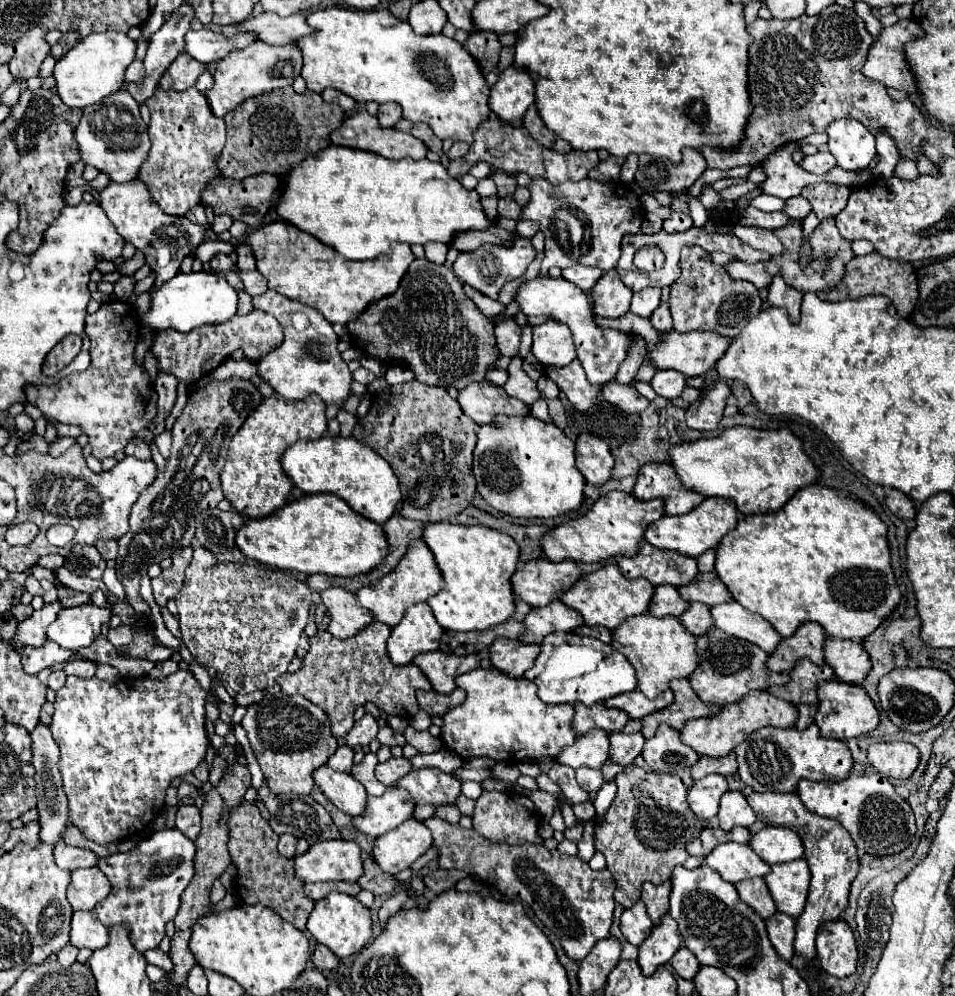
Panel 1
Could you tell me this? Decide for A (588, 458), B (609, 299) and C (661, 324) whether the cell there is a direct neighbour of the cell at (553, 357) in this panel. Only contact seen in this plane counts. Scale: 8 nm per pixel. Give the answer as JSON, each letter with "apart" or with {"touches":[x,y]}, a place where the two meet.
{"A":"apart","B":"apart","C":"apart"}

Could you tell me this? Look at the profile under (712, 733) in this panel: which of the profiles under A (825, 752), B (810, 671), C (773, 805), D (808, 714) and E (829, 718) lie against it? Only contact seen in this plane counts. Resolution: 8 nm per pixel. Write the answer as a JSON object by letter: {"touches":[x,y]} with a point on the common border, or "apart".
{"A":{"touches":[759,729]},"B":{"touches":[782,698]},"C":"apart","D":{"touches":[797,716]},"E":"apart"}

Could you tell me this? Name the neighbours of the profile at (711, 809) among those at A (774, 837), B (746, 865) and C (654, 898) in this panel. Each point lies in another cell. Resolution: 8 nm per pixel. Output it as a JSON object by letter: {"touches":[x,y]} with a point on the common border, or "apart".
{"A":"apart","B":"apart","C":"apart"}

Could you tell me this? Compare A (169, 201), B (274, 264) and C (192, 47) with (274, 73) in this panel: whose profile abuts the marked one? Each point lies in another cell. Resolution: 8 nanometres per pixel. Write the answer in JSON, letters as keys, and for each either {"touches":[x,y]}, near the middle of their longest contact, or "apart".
{"A":{"touches":[211,107]},"B":"apart","C":{"touches":[231,51]}}

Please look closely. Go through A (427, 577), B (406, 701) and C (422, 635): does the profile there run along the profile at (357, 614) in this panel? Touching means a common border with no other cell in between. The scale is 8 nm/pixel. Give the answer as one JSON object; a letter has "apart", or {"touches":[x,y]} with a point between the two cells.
{"A":{"touches":[363,607]},"B":{"touches":[346,637]},"C":"apart"}

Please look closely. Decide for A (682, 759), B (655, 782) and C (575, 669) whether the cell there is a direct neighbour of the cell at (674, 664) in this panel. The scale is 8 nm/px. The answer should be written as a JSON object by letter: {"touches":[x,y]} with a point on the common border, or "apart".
{"A":"apart","B":"apart","C":{"touches":[628,661]}}

